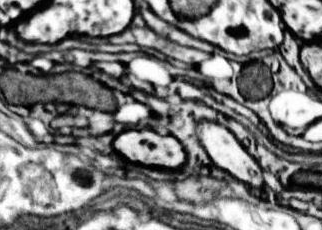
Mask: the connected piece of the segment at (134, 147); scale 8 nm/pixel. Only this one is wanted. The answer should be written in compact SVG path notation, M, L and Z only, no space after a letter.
M152 128L124 130L116 134L112 146L126 160L150 168L178 170L186 160L184 148L174 136L162 136Z

